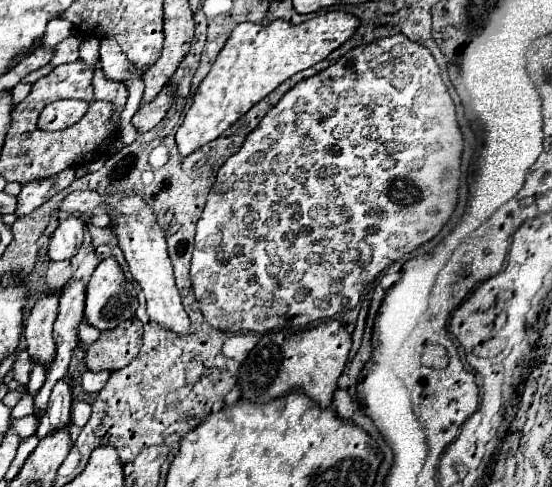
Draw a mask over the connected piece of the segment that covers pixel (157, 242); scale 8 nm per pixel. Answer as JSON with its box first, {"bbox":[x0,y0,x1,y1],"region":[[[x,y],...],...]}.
{"bbox":[60,191,190,335],"region":[[[74,191],[62,201],[62,207],[60,207],[60,211],[68,211],[68,213],[88,213],[92,209],[104,209],[110,215],[112,219],[110,227],[116,233],[118,247],[122,249],[128,261],[134,281],[142,287],[146,295],[146,307],[148,307],[150,319],[178,335],[186,335],[190,321],[182,307],[180,293],[174,285],[174,271],[172,271],[172,263],[166,249],[166,237],[164,237],[162,227],[156,223],[154,211],[148,207],[142,195],[134,191],[120,191],[120,193],[110,193],[110,195],[100,195],[96,191]]]}

